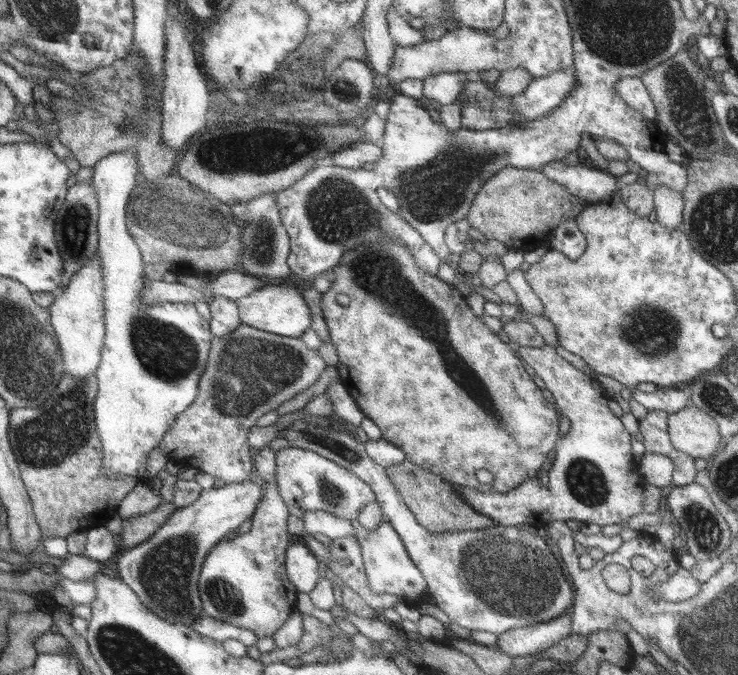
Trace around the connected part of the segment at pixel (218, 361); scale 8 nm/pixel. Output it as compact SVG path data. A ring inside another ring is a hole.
M244 324L222 338L214 338L210 349L210 360L206 372L200 377L199 394L195 402L189 409L178 414L175 423L164 433L159 447L172 462L182 468L196 468L216 479L221 478L226 485L246 482L250 479L250 474L254 473L249 440L246 440L250 437L250 426L254 426L262 414L274 411L282 402L312 386L326 370L326 362L318 350L310 348L300 338L285 337Z

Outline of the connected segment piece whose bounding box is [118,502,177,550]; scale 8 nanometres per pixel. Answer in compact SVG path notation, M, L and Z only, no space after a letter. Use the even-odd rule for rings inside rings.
M173 502L158 505L152 512L129 518L123 521L122 543L118 546L120 550L132 548L146 542L155 534L160 527L171 518L171 514L177 509Z

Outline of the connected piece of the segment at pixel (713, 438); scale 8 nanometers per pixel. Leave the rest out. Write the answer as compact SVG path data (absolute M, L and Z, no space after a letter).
M691 405L678 412L669 413L667 418L672 444L694 458L705 460L716 452L722 442L718 427L715 419L698 406Z

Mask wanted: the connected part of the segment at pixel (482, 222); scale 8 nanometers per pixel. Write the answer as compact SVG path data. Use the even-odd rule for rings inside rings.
M510 167L499 170L498 174L488 178L488 182L484 182L471 203L466 219L487 239L504 242L509 250L526 252L532 244L536 247L546 244L546 238L554 228L577 217L586 205L584 200L568 193L566 187L554 183L544 172Z

